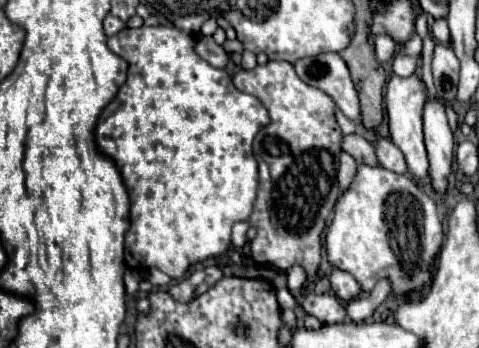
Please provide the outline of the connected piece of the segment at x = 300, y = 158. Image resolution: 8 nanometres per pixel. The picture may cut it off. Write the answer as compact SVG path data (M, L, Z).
M267 62L265 66L257 66L253 70L239 70L233 76L235 88L241 92L249 92L257 96L271 116L271 124L259 130L253 142L253 154L259 164L259 192L255 206L267 206L271 234L267 240L257 240L259 246L251 248L251 256L259 264L269 264L277 270L289 270L295 262L299 262L307 278L313 280L321 262L321 232L325 228L325 216L335 206L339 196L337 168L339 168L339 126L335 122L335 102L323 94L319 88L305 84L293 70L289 62Z

